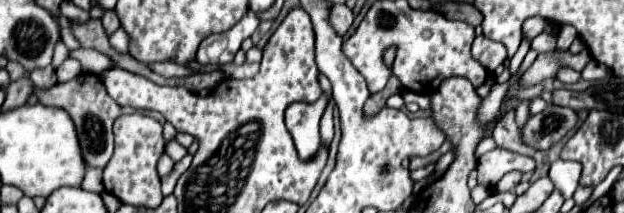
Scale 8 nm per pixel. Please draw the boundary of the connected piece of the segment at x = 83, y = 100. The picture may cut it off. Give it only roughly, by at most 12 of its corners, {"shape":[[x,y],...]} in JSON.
{"shape":[[95,74],[37,90],[39,102],[63,108],[77,128],[87,168],[113,154],[119,106]]}

